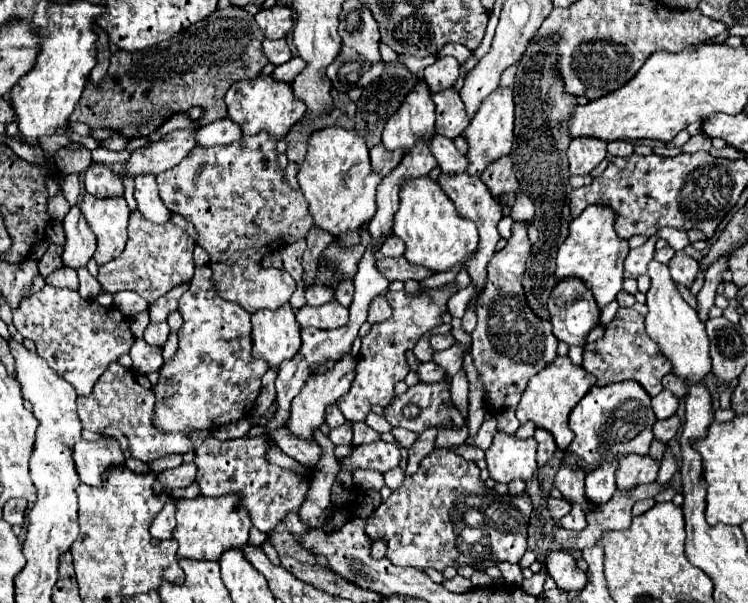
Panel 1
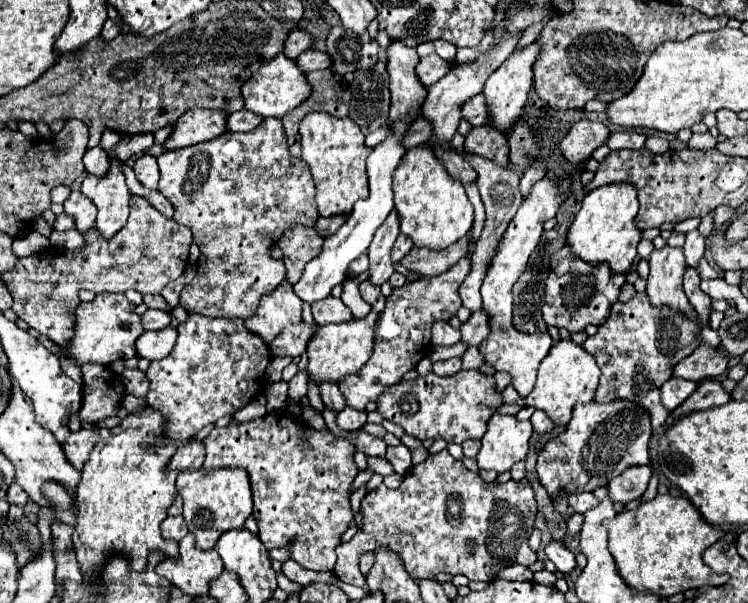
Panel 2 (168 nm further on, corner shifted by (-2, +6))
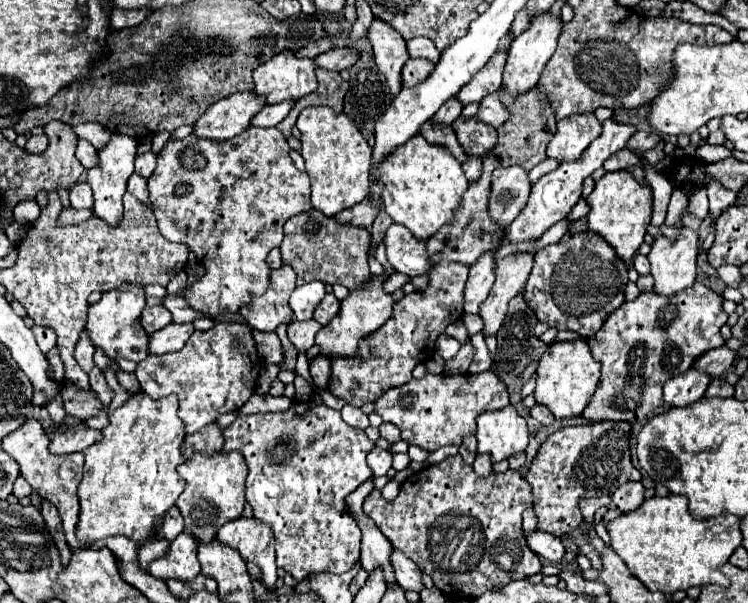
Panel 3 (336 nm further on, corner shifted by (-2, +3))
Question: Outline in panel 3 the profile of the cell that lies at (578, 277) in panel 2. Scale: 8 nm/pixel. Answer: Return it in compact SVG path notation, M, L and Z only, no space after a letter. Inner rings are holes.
M572 230L572 232L566 232L558 244L550 244L538 250L534 268L524 288L524 294L526 294L524 300L534 310L540 322L546 322L548 326L556 330L572 330L580 334L582 338L592 338L602 328L606 318L624 304L626 284L628 284L628 266L624 260L618 258L614 248L596 232Z

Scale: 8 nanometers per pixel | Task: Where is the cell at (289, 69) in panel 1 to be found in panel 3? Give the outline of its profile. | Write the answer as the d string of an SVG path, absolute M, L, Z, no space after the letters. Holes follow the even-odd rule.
M338 46L338 48L332 48L330 52L324 52L322 56L314 58L314 62L316 62L316 66L320 66L320 68L340 72L340 70L344 70L344 68L350 68L358 58L360 58L360 52L358 52L356 48Z

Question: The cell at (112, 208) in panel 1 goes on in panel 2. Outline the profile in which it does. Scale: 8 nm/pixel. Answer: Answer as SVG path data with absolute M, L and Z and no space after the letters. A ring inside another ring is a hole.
M110 161L110 173L104 179L86 177L82 183L82 193L92 199L92 203L98 207L96 217L96 231L110 239L114 237L128 219L128 199L130 191L124 181L124 173L120 171L118 161Z

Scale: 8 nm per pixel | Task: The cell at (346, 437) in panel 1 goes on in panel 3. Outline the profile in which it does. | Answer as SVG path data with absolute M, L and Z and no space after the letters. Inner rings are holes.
M346 404L346 406L342 408L342 418L344 418L346 424L350 424L350 426L354 426L354 428L362 428L362 430L368 428L368 416L366 416L360 408L356 408L356 406Z

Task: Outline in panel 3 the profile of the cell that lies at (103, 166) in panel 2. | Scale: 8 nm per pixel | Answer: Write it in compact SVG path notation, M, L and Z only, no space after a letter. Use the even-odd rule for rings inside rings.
M78 140L76 158L88 170L88 168L92 168L92 164L98 164L98 150L88 140Z

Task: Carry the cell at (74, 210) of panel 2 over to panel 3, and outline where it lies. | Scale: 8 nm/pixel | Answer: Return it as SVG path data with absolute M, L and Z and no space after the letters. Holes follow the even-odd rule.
M78 182L70 188L70 204L74 208L92 208L94 198L92 198L92 188L88 182Z

